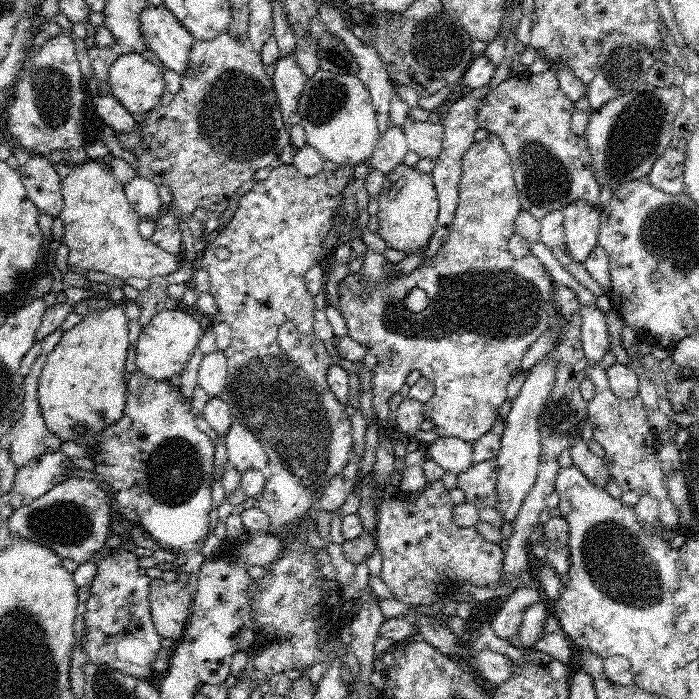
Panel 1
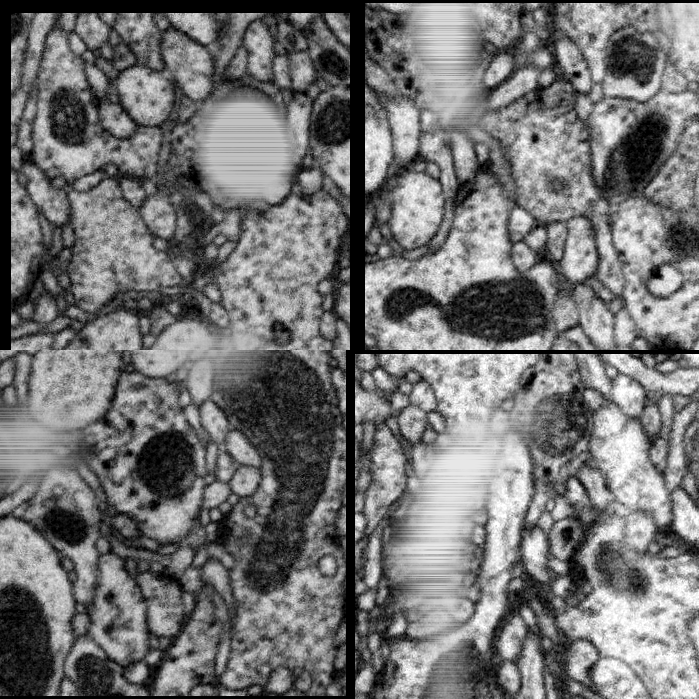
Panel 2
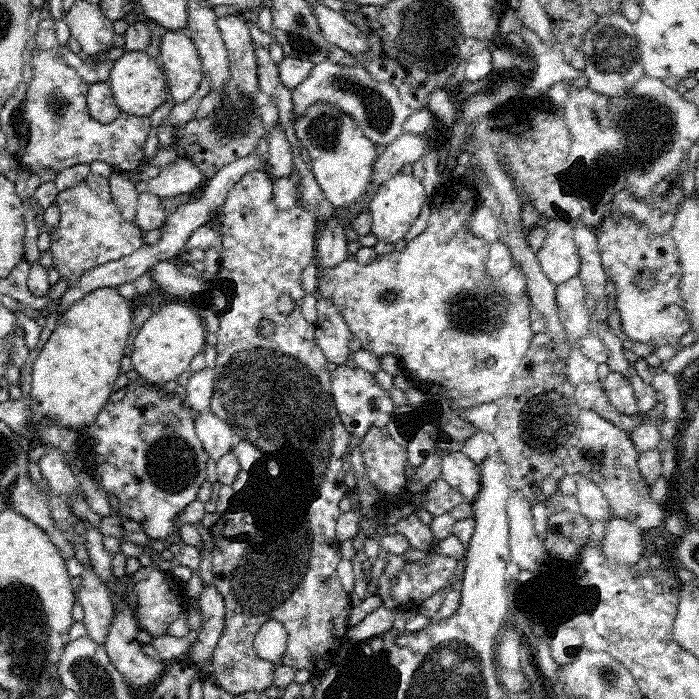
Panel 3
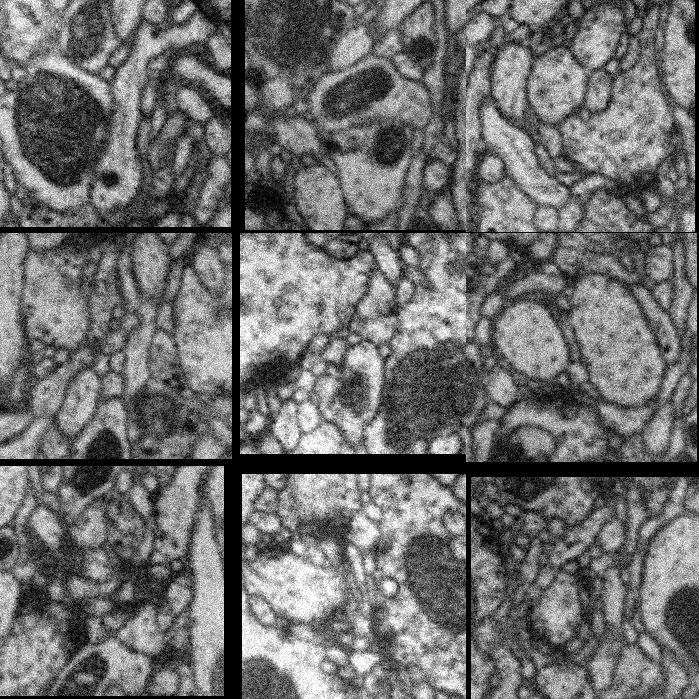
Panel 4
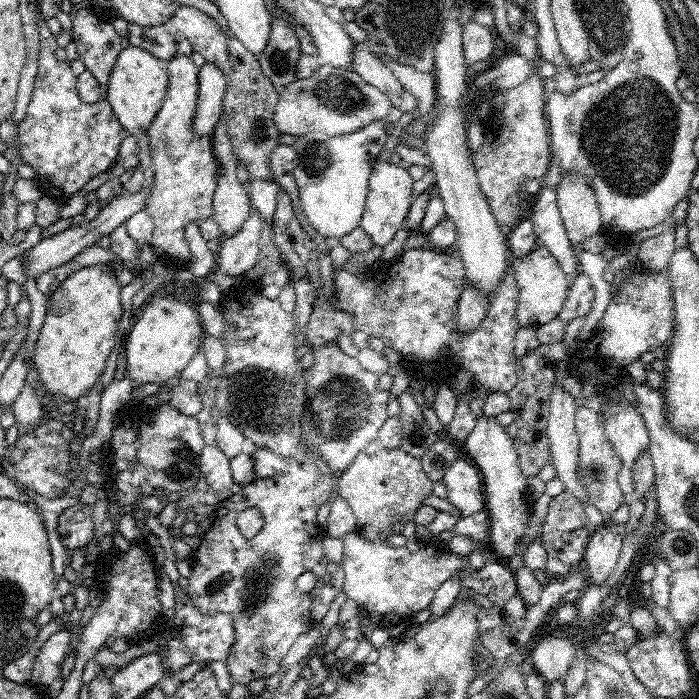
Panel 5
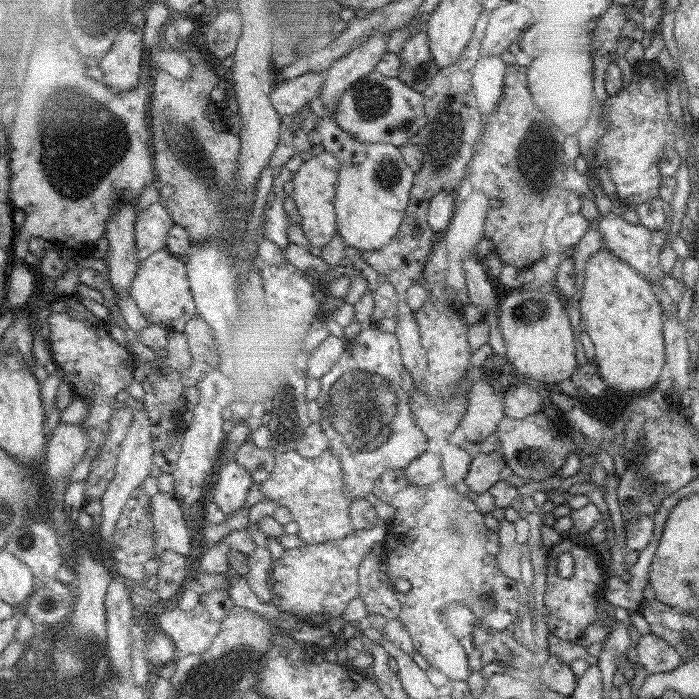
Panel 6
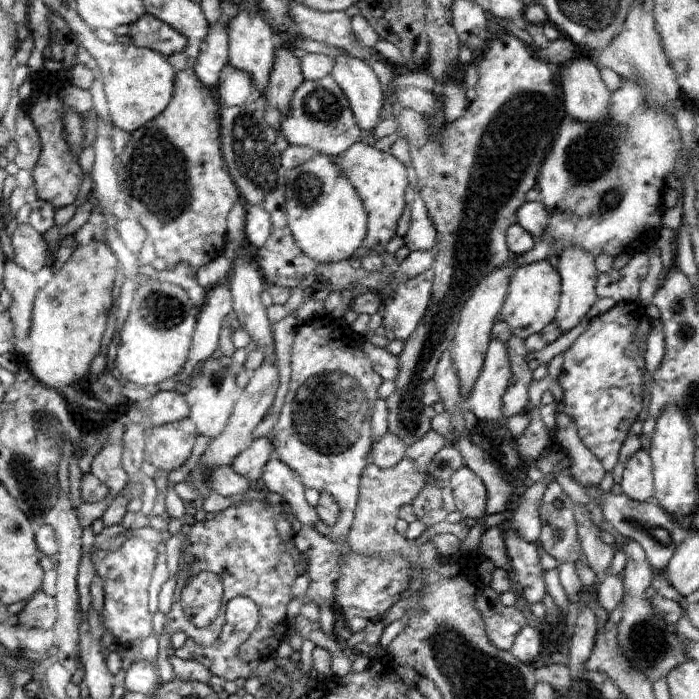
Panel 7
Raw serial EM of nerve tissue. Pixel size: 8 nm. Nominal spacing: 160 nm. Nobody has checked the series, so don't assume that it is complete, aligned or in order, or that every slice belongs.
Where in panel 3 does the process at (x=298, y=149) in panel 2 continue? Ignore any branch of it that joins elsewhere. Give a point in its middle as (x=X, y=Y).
(x=281, y=165)

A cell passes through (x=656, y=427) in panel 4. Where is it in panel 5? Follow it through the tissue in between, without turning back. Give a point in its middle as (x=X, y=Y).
(x=29, y=414)

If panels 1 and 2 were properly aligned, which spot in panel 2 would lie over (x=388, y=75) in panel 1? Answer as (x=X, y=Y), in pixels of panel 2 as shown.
(x=403, y=78)

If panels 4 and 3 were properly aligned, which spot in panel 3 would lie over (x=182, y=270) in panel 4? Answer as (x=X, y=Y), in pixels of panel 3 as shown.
(x=515, y=277)

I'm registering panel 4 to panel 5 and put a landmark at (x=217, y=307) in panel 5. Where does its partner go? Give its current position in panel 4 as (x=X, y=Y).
(x=479, y=302)

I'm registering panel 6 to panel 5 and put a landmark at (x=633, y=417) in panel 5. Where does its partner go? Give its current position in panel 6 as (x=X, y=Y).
(x=65, y=417)

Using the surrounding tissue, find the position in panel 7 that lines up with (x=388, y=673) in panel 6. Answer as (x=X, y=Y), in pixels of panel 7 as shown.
(x=310, y=673)

